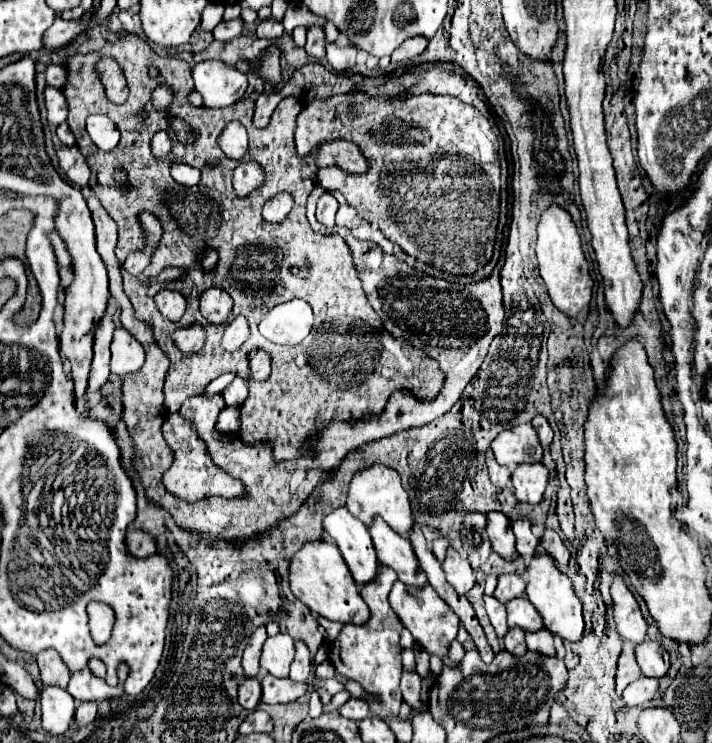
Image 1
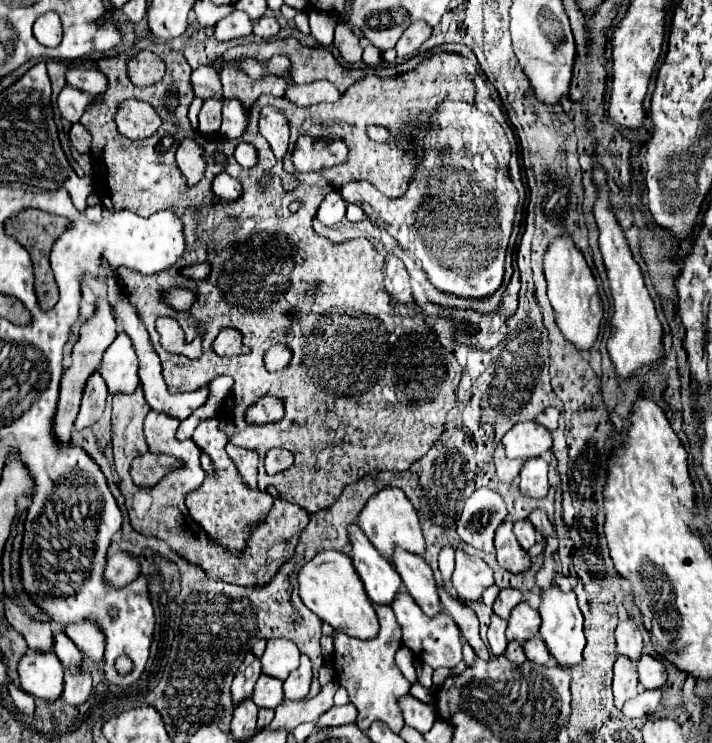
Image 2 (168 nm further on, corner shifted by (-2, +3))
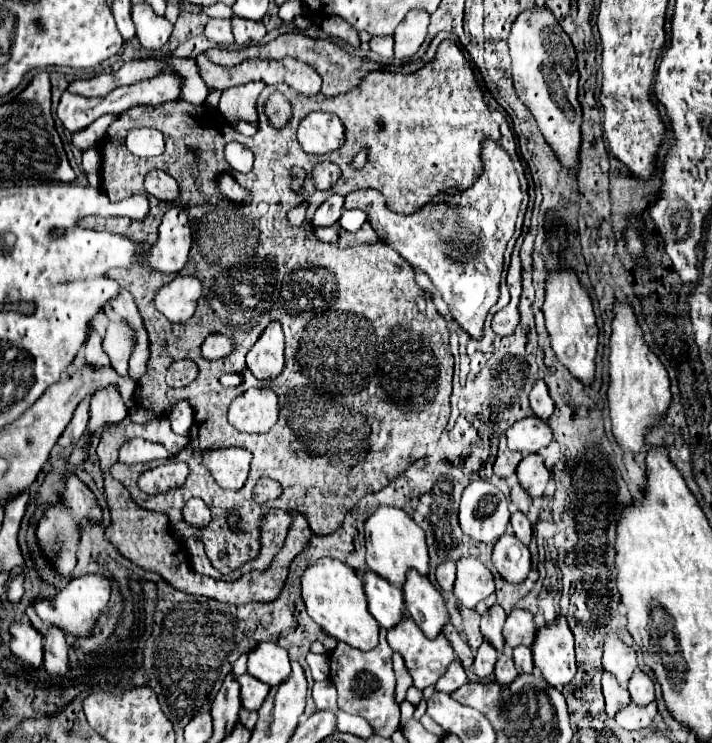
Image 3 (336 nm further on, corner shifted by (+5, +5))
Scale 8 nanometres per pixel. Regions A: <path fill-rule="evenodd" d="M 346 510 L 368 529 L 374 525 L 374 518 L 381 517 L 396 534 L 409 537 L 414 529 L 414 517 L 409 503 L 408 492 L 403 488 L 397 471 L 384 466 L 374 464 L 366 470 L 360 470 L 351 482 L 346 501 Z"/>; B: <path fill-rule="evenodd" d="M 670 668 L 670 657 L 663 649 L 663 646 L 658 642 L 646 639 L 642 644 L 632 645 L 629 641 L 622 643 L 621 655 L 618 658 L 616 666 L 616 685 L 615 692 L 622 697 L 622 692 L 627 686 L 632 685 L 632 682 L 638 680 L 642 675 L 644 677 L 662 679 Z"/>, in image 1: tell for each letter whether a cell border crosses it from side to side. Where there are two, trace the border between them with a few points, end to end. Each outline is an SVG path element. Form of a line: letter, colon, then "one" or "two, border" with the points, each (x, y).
A: one
B: two, border (635, 645), (633, 648), (634, 660), (642, 674)

